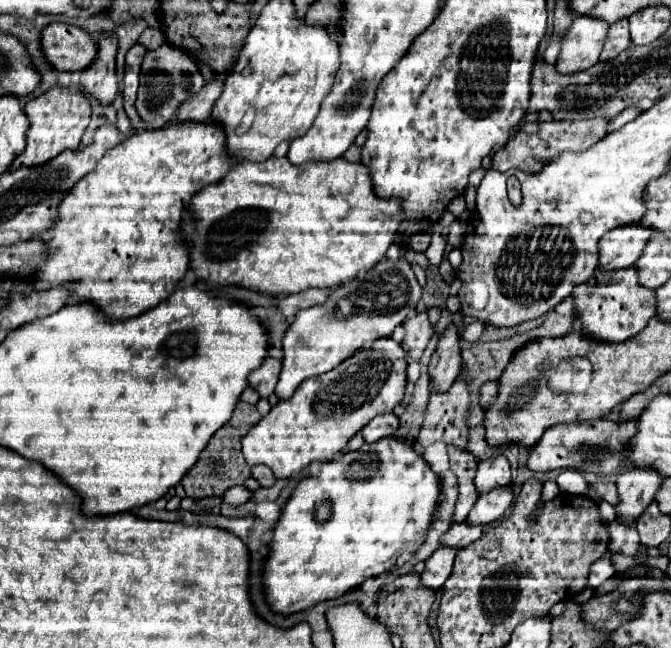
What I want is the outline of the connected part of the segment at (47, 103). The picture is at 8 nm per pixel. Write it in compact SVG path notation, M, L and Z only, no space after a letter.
M54 87L42 93L40 97L28 101L24 113L30 119L30 129L26 135L26 149L12 163L14 169L22 165L40 165L66 149L76 149L90 123L92 105L88 95L84 95L82 91L70 91L68 87Z

